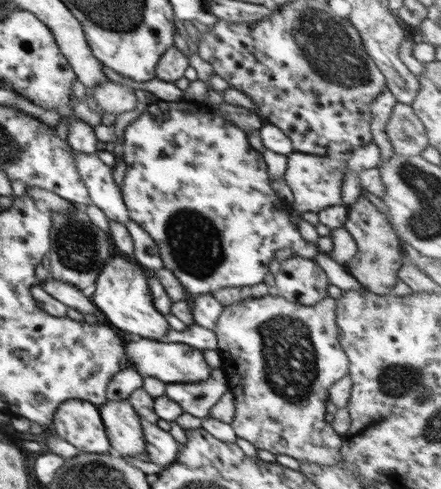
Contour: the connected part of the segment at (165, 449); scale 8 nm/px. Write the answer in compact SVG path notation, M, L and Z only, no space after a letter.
M142 419L141 430L145 438L145 450L149 462L157 466L170 465L177 458L181 445L173 439L169 431L165 431L148 420Z

